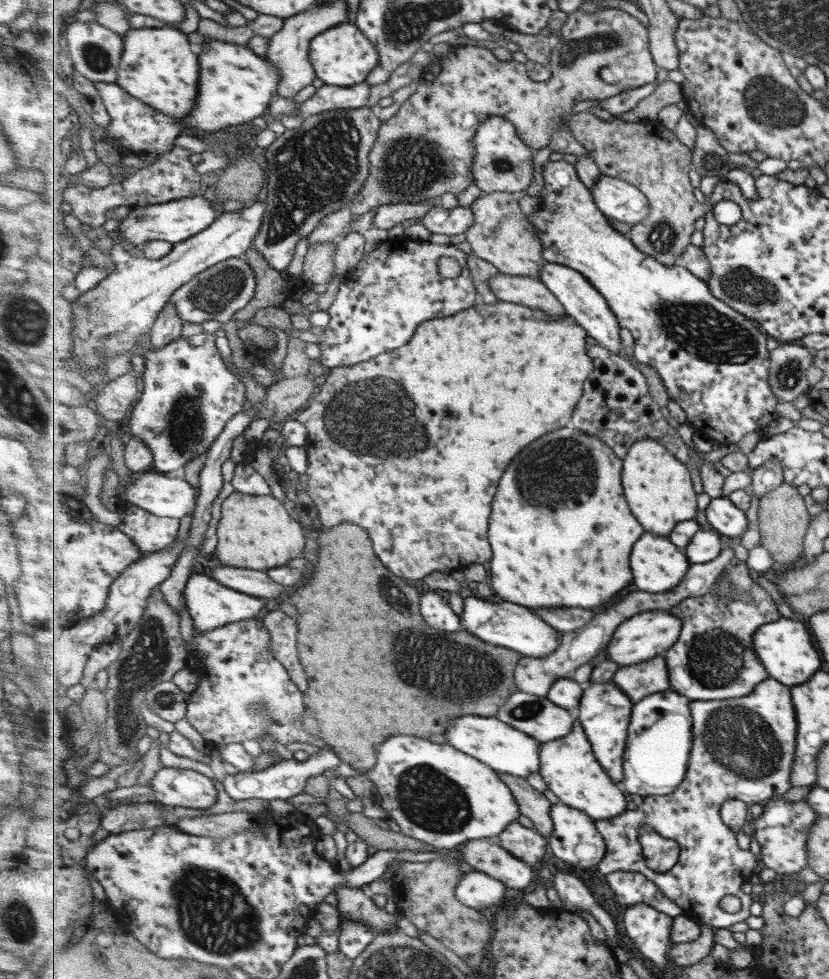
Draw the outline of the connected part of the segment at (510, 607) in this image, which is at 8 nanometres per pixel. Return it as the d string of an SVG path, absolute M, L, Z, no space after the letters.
M467 598L464 602L463 612L460 614L462 628L473 632L479 639L495 646L509 648L519 652L524 657L543 658L554 655L561 646L561 634L549 626L543 618L533 614L529 608L519 604L493 604L491 600L483 598Z

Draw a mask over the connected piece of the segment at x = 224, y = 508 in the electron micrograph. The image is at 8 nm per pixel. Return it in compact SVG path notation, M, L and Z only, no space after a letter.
M231 493L221 504L221 518L216 531L216 557L223 565L261 571L289 564L303 552L307 542L301 524L287 512L294 510L289 506L272 495Z

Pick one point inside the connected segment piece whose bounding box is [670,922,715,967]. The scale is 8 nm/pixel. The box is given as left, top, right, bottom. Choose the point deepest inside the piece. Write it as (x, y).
(687, 954)

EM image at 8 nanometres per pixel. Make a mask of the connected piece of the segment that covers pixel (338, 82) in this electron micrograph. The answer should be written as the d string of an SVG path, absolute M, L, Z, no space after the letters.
M343 23L321 34L310 44L310 60L325 85L336 87L352 87L365 82L370 72L378 66L381 56L373 41L358 27L357 24Z

